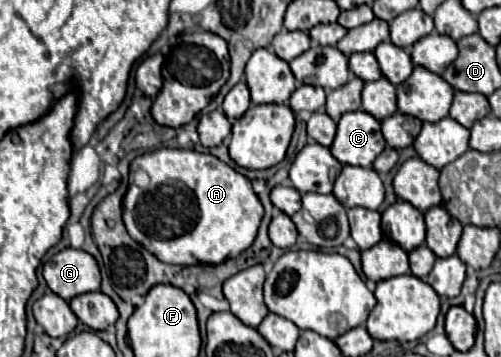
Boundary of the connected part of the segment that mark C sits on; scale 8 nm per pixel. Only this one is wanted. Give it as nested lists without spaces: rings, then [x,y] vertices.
[[[347,112],[337,122],[337,136],[331,144],[331,154],[349,166],[371,166],[383,152],[385,140],[379,130],[379,122],[363,112]]]

